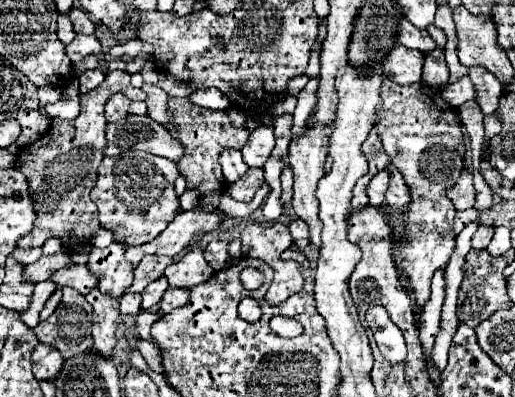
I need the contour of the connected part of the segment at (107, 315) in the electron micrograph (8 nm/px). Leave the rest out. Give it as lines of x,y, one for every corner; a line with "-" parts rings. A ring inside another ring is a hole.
94,287
86,301
94,307
94,323
92,323
92,337
94,345
92,351
112,355
112,349
116,345
116,327
118,327
118,299
110,293
102,293
98,287

